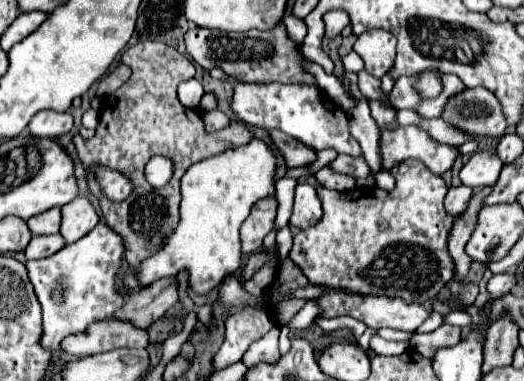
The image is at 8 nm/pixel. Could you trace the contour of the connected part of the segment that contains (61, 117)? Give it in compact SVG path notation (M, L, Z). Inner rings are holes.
M41 111L29 123L29 131L35 137L59 137L69 133L71 127L73 127L73 117L67 111L65 113Z

